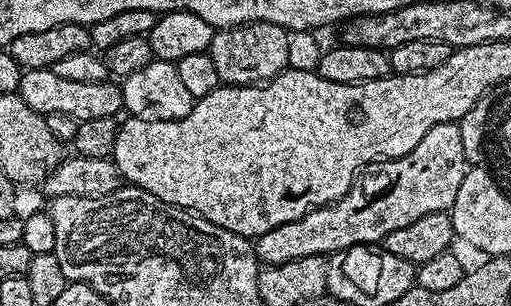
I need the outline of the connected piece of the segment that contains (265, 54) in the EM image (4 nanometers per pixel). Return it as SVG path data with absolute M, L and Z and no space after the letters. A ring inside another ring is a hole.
M262 21L216 30L207 51L219 70L221 82L227 85L259 85L285 72L290 68L287 53L288 33L288 29L275 23Z

